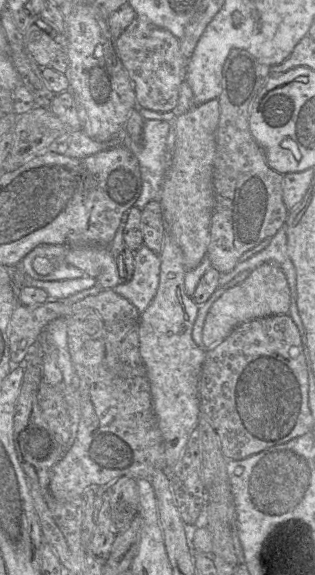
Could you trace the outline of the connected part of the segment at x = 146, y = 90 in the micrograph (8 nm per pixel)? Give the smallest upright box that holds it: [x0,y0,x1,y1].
[116,16,188,112]

